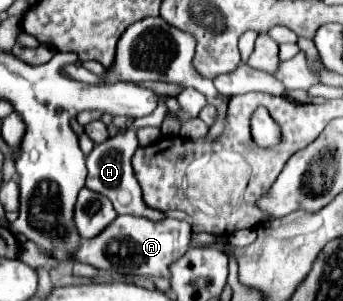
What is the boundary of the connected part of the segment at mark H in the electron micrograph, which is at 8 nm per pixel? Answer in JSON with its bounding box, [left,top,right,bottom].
[87,133,165,221]

